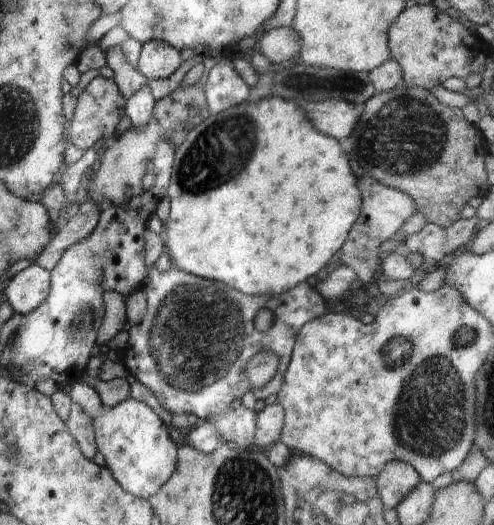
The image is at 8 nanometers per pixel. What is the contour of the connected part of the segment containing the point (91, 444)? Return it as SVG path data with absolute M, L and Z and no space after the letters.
M73 403L67 419L70 432L78 441L79 448L89 460L93 460L98 451L97 437L95 436L94 418L80 404Z

